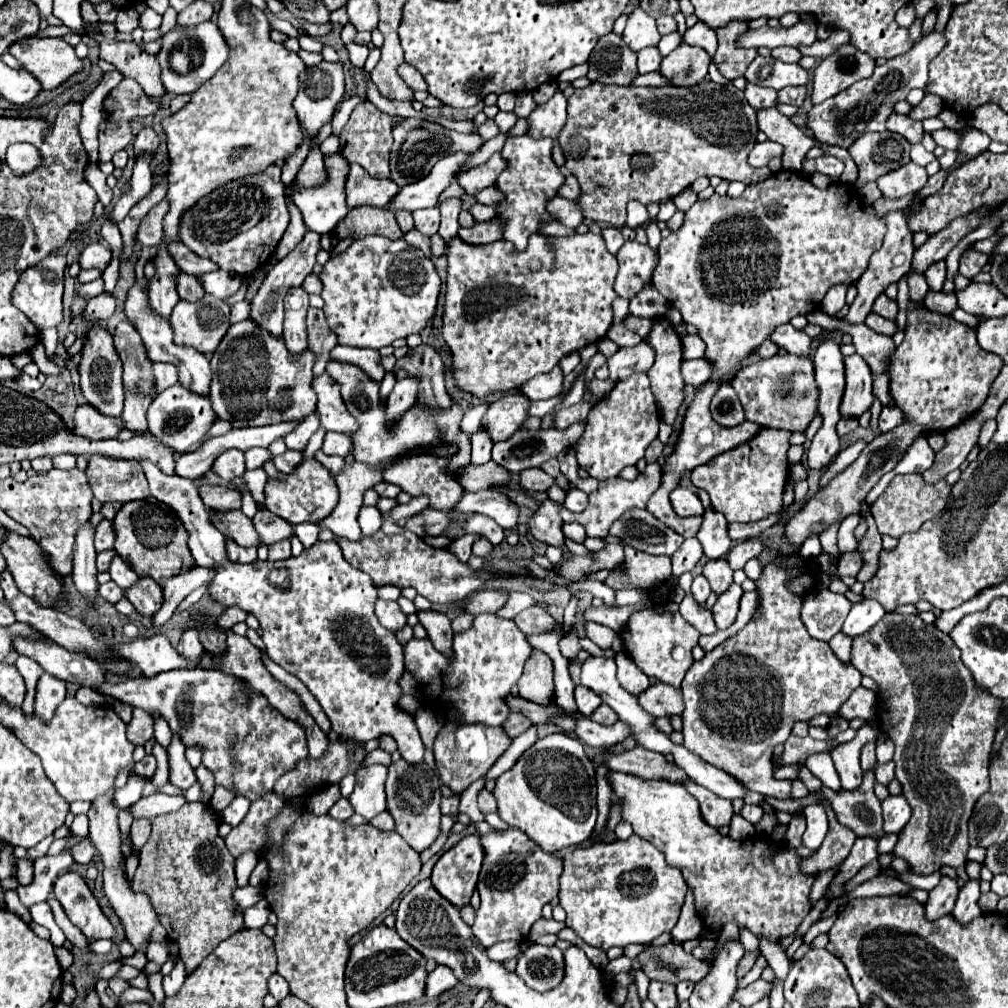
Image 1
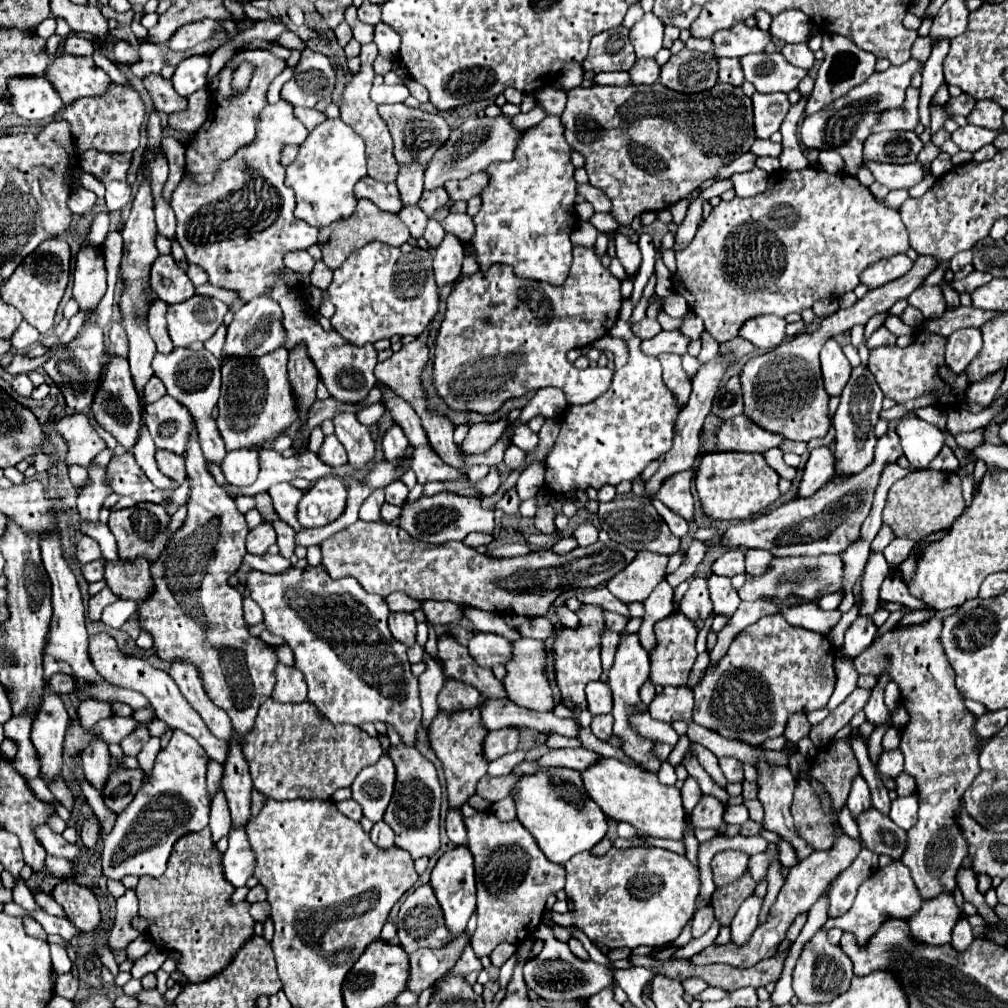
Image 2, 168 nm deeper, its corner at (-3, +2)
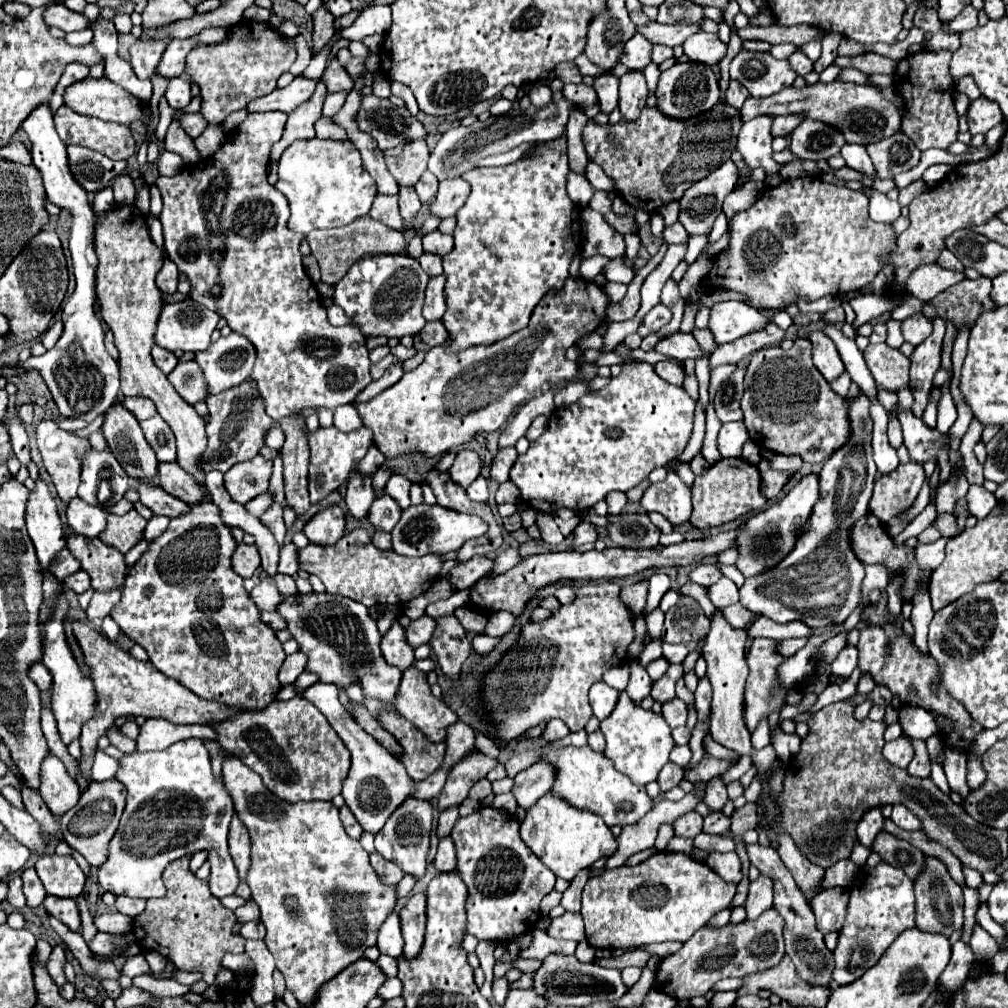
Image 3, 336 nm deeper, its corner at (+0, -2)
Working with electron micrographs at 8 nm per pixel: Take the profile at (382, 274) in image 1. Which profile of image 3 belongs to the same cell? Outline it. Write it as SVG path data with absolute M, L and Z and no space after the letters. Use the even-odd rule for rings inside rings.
M381 253L361 257L361 261L357 261L357 265L353 265L353 269L349 269L349 273L333 285L333 303L347 313L347 317L365 337L413 337L427 323L421 313L427 281L429 275L411 255Z

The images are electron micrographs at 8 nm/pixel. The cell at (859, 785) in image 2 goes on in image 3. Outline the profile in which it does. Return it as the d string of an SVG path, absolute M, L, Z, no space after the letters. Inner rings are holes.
M873 807L857 823L857 839L865 847L871 847L871 843L879 831L883 831L883 815L881 815L879 807Z

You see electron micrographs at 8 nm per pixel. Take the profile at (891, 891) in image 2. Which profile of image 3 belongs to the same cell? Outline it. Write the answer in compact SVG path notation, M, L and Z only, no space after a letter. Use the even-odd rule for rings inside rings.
M879 863L877 867L863 867L857 881L849 891L849 913L839 931L839 943L835 947L835 973L833 981L839 985L853 983L867 969L871 969L885 949L895 941L895 937L915 927L915 897L913 881L903 873L903 869L891 867L889 863Z

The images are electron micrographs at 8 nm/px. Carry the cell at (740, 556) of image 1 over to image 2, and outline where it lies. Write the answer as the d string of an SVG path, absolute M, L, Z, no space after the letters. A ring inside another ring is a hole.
M730 549L724 555L720 555L712 565L714 575L722 577L734 577L744 573L744 553L740 549Z

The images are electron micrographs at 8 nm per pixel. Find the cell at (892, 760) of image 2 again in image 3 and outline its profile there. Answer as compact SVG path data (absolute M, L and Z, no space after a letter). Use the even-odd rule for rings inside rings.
M899 737L899 739L891 741L891 743L885 743L885 747L883 747L883 757L891 765L897 765L899 769L907 769L907 765L913 759L913 753L915 751L913 751L911 743L907 739L903 739L903 737Z

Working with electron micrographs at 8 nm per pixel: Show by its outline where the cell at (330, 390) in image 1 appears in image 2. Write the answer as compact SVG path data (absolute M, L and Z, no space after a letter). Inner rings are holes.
M340 413L334 419L336 437L348 451L348 463L354 469L364 469L374 459L374 441L368 427L364 427L354 413Z

